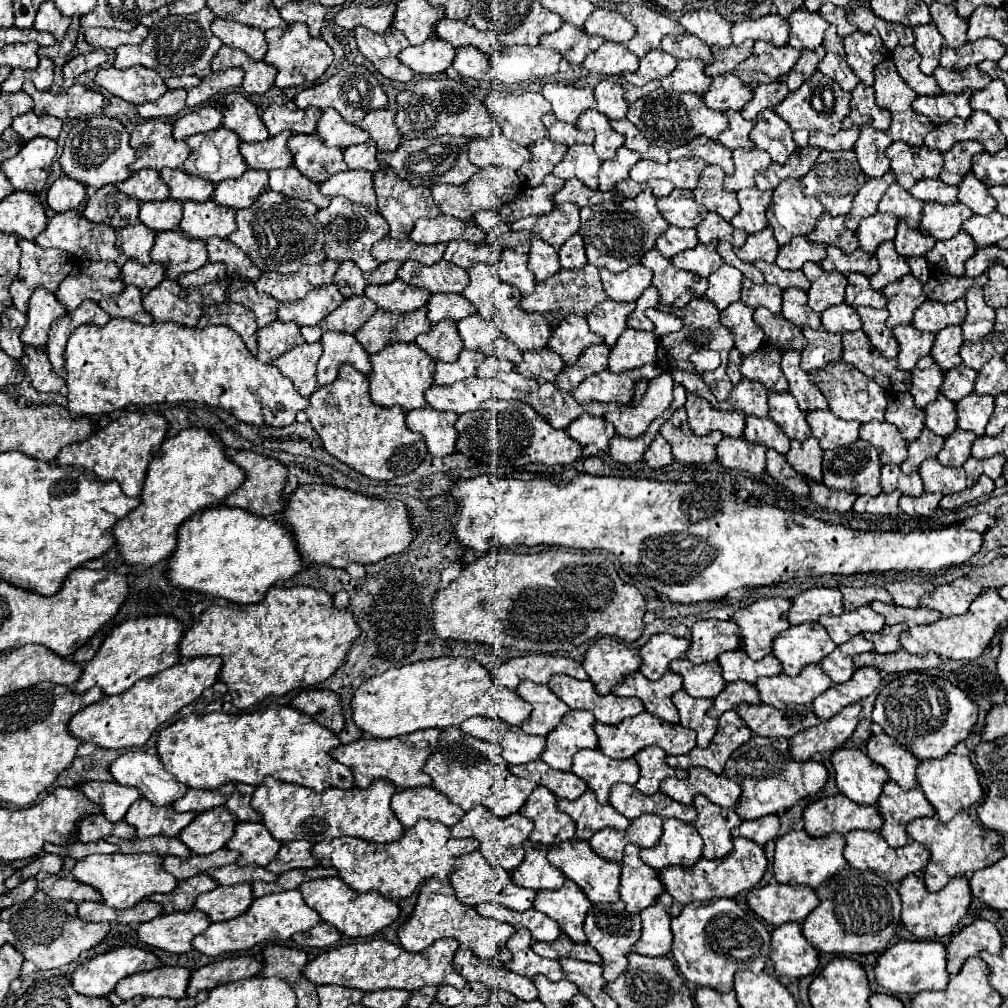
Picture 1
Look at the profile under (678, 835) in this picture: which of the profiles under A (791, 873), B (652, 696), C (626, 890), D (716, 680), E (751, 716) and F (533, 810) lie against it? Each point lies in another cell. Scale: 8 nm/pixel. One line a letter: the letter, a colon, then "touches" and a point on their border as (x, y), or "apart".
A: apart
B: apart
C: touches (646, 863)
D: apart
E: apart
F: apart

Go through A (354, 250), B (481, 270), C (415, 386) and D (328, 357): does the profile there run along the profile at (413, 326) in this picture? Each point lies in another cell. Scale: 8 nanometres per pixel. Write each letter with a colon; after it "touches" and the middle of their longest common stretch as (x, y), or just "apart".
A: apart
B: apart
C: touches (392, 343)
D: touches (361, 345)

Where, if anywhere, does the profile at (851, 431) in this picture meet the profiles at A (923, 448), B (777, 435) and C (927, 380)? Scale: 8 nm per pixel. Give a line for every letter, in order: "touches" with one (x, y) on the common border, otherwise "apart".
A: apart
B: apart
C: apart

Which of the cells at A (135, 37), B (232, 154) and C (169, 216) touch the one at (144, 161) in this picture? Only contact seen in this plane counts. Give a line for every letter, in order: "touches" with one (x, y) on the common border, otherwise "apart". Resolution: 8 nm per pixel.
A: apart
B: touches (188, 154)
C: apart

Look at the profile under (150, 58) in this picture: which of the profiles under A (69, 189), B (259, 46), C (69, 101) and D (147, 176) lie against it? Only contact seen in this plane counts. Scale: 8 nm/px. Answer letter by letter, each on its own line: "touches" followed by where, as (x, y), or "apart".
A: apart
B: touches (214, 33)
C: apart
D: apart

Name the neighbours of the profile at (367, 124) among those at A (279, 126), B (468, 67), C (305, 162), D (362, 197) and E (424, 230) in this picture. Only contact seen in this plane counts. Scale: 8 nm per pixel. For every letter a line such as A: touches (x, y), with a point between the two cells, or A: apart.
A: apart
B: apart
C: apart
D: apart
E: apart

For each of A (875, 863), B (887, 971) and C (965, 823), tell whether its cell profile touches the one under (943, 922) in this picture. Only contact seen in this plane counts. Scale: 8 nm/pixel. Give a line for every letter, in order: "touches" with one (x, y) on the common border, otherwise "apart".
A: touches (908, 875)
B: touches (924, 939)
C: touches (944, 887)

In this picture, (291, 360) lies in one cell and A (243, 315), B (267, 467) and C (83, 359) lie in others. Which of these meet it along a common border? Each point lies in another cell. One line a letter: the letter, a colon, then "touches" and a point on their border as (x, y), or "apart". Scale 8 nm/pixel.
A: apart
B: apart
C: touches (289, 379)

